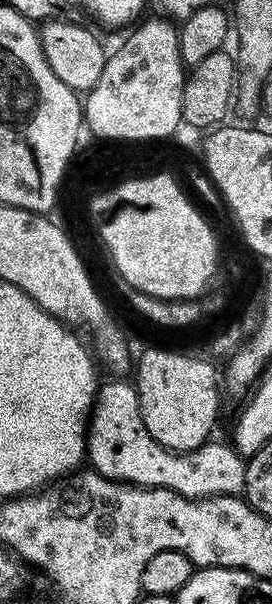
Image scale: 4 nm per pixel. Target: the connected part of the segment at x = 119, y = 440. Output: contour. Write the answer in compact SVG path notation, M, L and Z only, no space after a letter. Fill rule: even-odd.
M114 378L114 381L99 387L94 397L94 407L91 409L90 425L86 435L86 455L93 471L109 480L119 480L122 483L137 484L139 487L166 488L190 499L202 499L210 496L241 495L246 488L246 460L239 456L229 444L222 444L216 440L209 440L201 444L196 450L173 452L159 445L144 424L140 414L137 387L124 378Z

